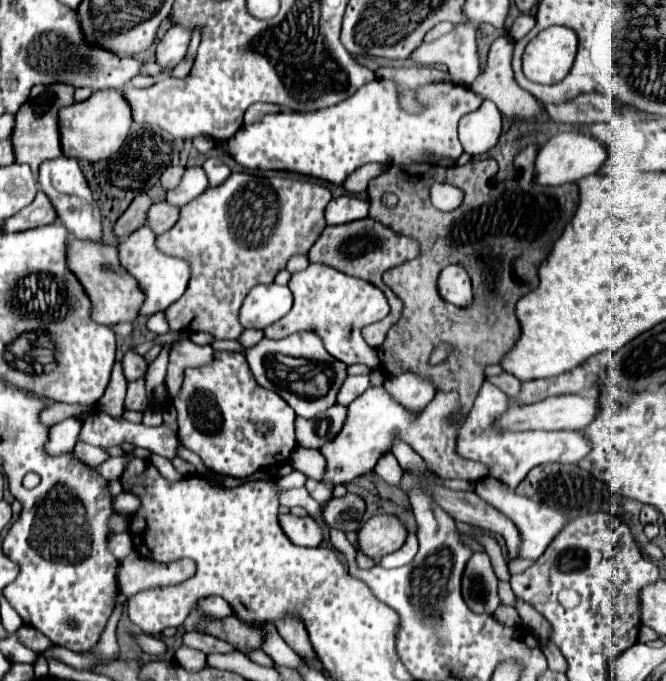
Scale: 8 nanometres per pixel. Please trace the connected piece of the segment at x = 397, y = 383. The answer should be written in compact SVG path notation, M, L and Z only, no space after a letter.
M403 372L399 376L387 378L383 386L387 392L391 392L391 396L395 396L395 400L399 400L399 404L403 402L403 406L413 414L421 412L423 406L429 404L435 396L435 386L429 382L429 378L415 372Z

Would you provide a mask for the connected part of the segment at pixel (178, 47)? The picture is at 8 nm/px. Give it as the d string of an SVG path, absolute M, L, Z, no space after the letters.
M173 24L157 46L157 62L161 66L175 68L179 60L187 54L189 40L191 40L191 30L187 26Z

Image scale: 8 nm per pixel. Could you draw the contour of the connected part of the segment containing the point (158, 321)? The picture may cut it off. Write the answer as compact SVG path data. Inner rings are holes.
M157 312L149 318L147 322L147 328L155 334L167 334L169 332L169 324L167 324L167 318L165 318L165 312Z

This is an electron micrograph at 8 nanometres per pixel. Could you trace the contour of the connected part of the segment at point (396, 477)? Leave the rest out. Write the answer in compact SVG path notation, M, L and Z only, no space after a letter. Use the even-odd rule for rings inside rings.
M393 454L381 456L379 462L377 462L377 466L375 466L375 472L377 472L377 476L383 478L387 484L399 488L401 478L403 478L403 470L401 470L401 466L399 466L399 462L397 462L397 458L395 458Z

